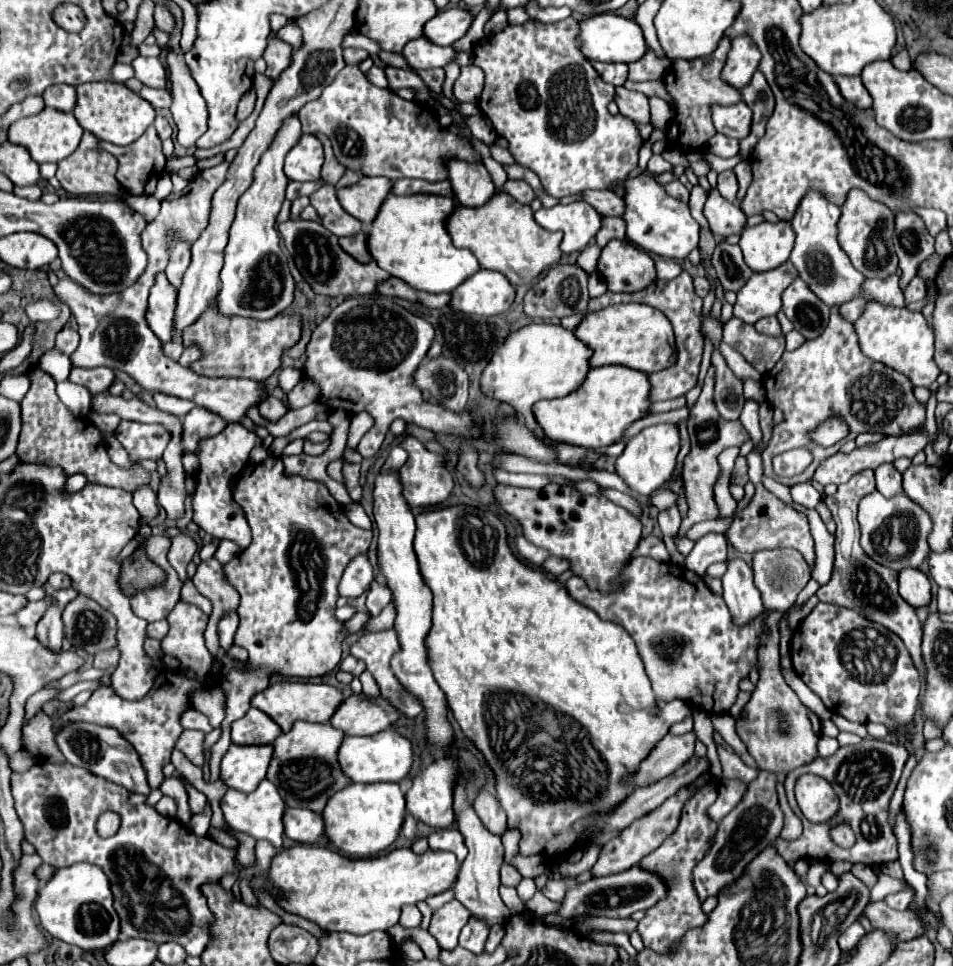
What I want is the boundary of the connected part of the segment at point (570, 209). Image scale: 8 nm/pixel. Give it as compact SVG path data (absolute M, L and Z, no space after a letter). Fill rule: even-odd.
M588 202L540 208L534 212L534 220L544 230L564 232L564 238L560 242L560 250L564 254L584 250L600 230L600 214Z

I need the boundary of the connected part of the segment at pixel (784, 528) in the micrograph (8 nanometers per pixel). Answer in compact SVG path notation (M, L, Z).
M746 400L744 410L742 410L742 414L740 414L738 420L740 420L742 426L746 428L746 432L750 434L752 444L754 444L752 452L746 456L746 462L748 462L748 476L750 476L750 480L752 480L754 486L756 486L756 494L754 494L754 498L750 500L750 504L748 504L744 510L740 510L740 512L736 514L736 518L732 520L730 528L726 530L724 536L726 536L726 538L730 540L730 544L732 544L738 552L742 552L742 554L744 554L744 552L750 554L750 552L762 550L762 548L780 548L780 546L796 548L796 550L802 552L802 556L806 558L808 566L812 568L812 566L814 566L814 560L816 560L816 554L814 554L814 538L812 538L812 534L810 534L806 516L800 514L800 512L796 512L796 510L792 510L790 506L782 504L774 494L770 494L770 492L762 486L762 482L760 482L760 478L758 478L758 474L762 474L762 456L760 456L760 452L762 452L762 448L760 448L762 430L760 430L760 424L758 424L758 404Z

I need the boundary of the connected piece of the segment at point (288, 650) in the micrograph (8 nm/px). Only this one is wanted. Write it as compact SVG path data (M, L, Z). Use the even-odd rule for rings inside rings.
M267 458L255 465L254 472L242 478L236 486L234 498L246 510L246 520L252 528L252 544L242 550L234 560L222 566L224 578L240 594L238 616L240 624L234 636L234 644L248 650L248 664L244 670L232 670L222 680L222 690L226 696L226 718L222 722L222 734L218 742L210 748L208 766L212 780L218 778L216 770L226 754L230 742L230 724L242 718L250 708L250 698L262 692L272 678L312 678L324 676L334 670L340 662L340 646L346 636L344 622L334 618L338 584L346 562L368 550L372 542L372 532L354 526L342 506L330 496L322 482L306 480L302 476L288 476L284 472L281 458Z

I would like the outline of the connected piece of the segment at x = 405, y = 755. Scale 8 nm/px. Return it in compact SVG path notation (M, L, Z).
M382 730L374 736L346 736L338 750L338 764L350 782L400 782L412 766L412 746L394 730Z

